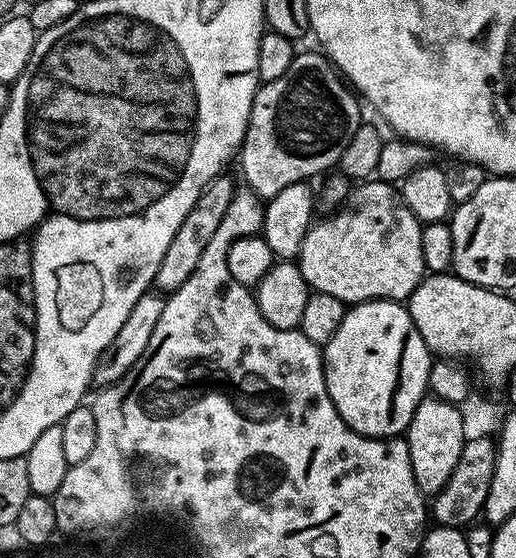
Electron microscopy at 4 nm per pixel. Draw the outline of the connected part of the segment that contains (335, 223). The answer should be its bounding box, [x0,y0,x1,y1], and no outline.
[296,178,427,306]

